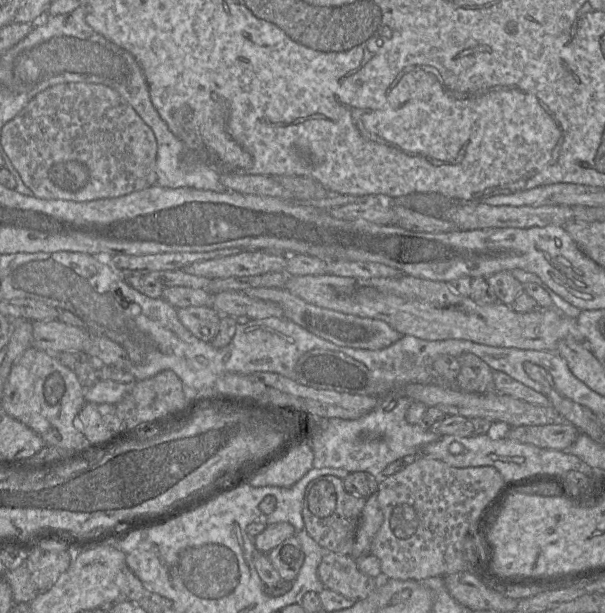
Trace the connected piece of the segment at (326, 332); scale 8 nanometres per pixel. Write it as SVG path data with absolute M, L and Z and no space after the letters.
M259 287L243 291L243 293L256 299L278 304L283 309L284 318L338 346L355 349L379 350L389 347L404 336L382 320L319 307L293 295L284 288Z

